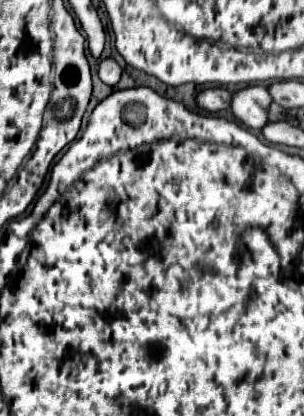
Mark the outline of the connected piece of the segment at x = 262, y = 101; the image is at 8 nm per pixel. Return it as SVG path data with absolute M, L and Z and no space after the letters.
M248 86L234 94L232 112L248 128L260 132L262 126L268 124L270 104L272 104L272 96L264 86Z

